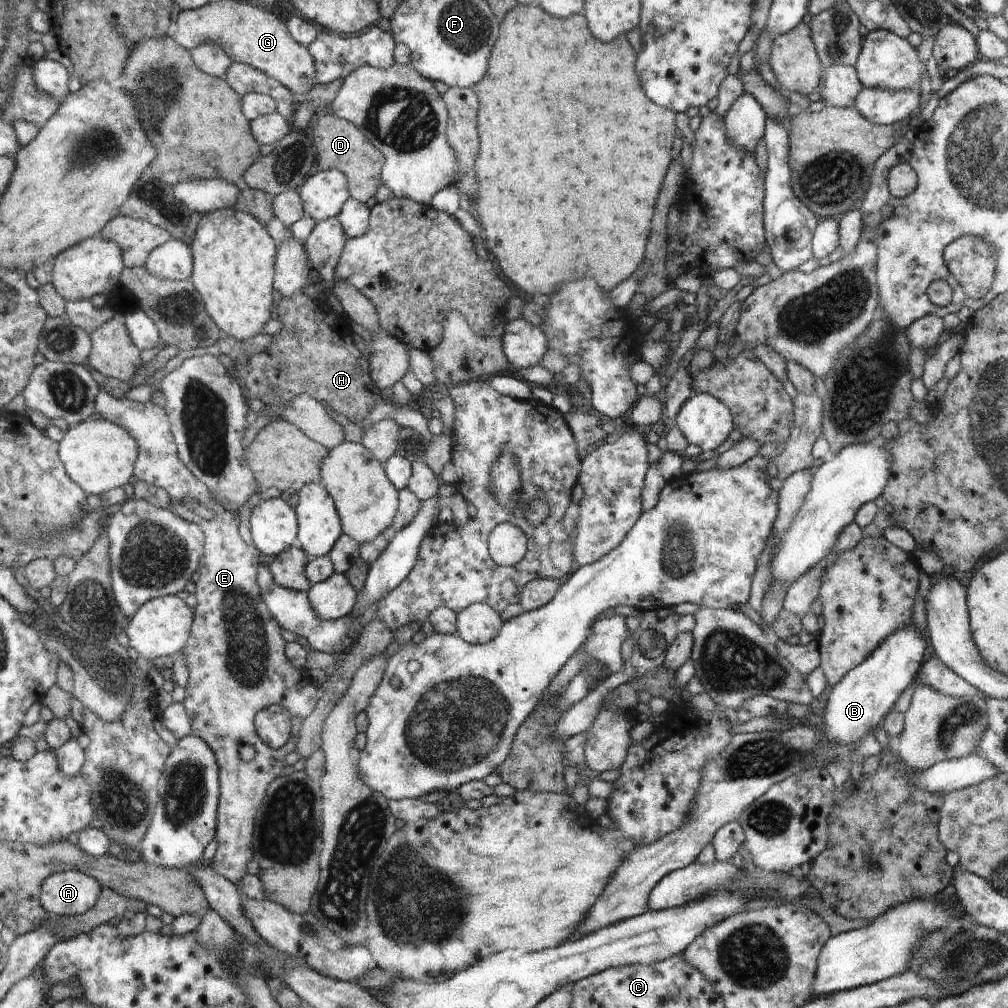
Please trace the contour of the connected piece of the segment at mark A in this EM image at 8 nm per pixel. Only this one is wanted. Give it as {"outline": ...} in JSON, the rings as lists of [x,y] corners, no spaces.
{"outline":[[[83,871],[58,872],[43,886],[43,905],[57,917],[83,915],[99,904],[103,883]]]}

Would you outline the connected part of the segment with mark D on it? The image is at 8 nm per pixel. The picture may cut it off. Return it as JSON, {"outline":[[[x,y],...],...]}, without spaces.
{"outline":[[[329,110],[319,112],[316,124],[311,130],[316,146],[319,147],[318,170],[343,171],[347,175],[350,196],[363,203],[370,200],[376,194],[376,186],[380,186],[382,164],[386,164],[382,152],[354,123],[337,117]]]}

